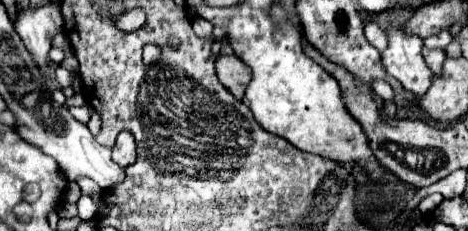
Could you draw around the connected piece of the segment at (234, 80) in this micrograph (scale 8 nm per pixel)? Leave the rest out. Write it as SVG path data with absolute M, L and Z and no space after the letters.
M234 54L218 56L216 74L218 74L218 80L222 82L222 86L234 94L234 98L238 98L238 100L244 98L244 90L250 82L252 74L250 74L250 68L238 56L234 56Z

